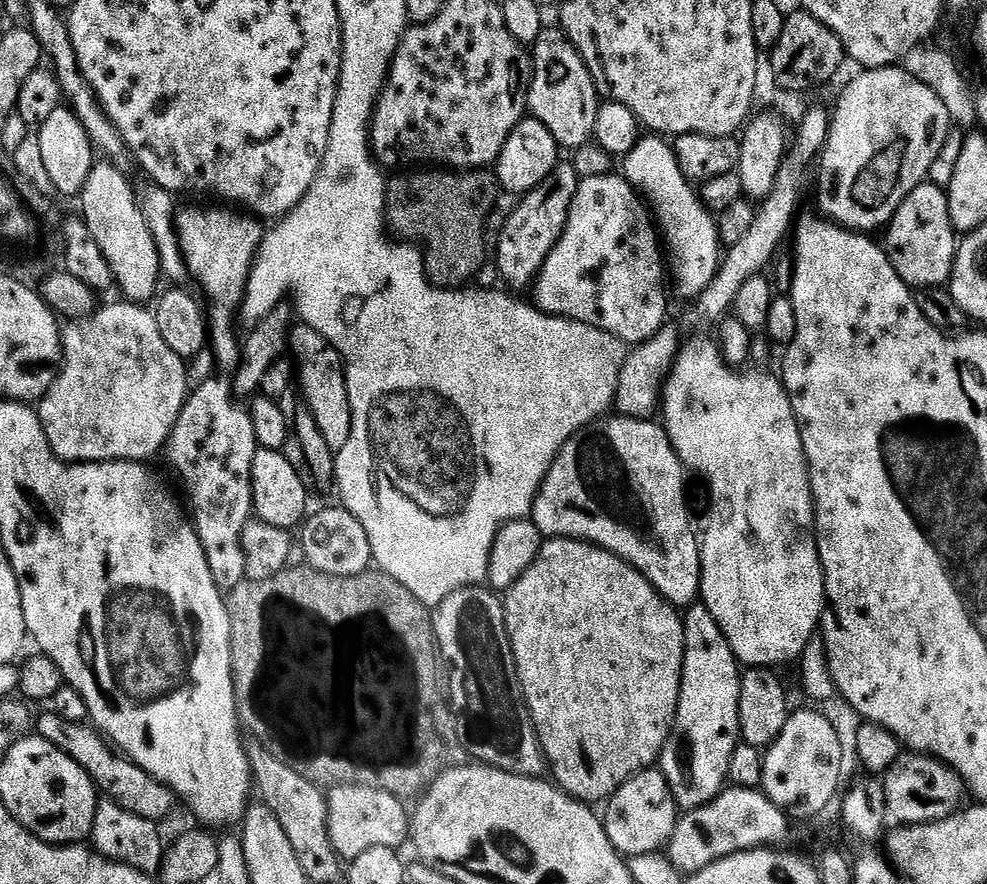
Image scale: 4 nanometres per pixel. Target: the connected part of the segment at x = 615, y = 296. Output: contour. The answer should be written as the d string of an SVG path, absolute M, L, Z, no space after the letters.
M616 174L616 176L585 175L580 181L578 190L574 194L574 202L568 211L566 230L562 234L562 238L558 238L554 250L550 250L542 270L536 276L534 285L536 300L534 299L534 304L535 307L539 308L541 312L545 312L548 316L565 316L567 320L577 320L586 326L594 326L598 330L606 330L610 334L614 334L614 338L623 340L625 345L645 344L654 334L658 334L660 328L665 327L667 321L664 319L668 316L668 292L664 289L664 276L666 280L666 256L662 251L662 237L657 225L654 223L654 217L649 205L645 203L640 193L633 188L630 181L625 180L623 175L620 174Z

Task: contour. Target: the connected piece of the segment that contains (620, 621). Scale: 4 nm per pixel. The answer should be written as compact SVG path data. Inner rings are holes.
M567 538L545 539L538 558L534 558L530 570L526 570L526 574L522 574L522 578L518 578L518 582L514 582L514 586L507 589L503 603L505 626L508 628L509 642L512 644L513 658L516 660L516 676L523 701L531 712L532 721L539 735L544 738L548 736L546 756L551 767L553 764L554 767L560 768L559 787L581 802L607 801L617 788L622 787L633 775L644 769L651 769L657 763L655 760L659 758L668 735L674 732L684 674L683 615L675 605L665 600L663 594L643 573L634 565L628 564L623 557L616 556L595 543Z

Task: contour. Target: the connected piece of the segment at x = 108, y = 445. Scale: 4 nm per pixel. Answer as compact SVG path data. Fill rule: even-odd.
M119 302L120 304L108 304L97 307L96 311L80 320L65 323L62 328L62 359L58 365L52 385L48 387L48 393L38 401L40 421L46 430L46 438L54 450L54 454L60 460L66 460L69 464L100 464L104 460L139 460L151 461L151 456L156 451L163 449L168 443L168 435L172 432L182 414L182 406L188 401L190 391L187 382L188 365L179 356L166 346L162 333L158 331L158 322L155 315L147 307L131 302Z

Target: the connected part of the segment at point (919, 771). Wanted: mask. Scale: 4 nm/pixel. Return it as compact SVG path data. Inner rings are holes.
M909 751L901 754L883 773L884 806L889 817L896 819L900 826L909 824L929 824L961 811L965 803L966 789L964 779L948 765L934 756L926 756L919 752Z

